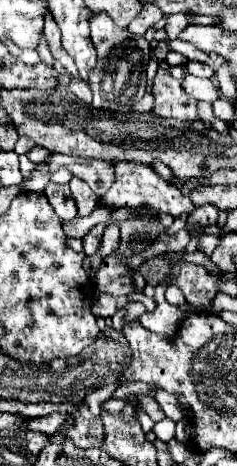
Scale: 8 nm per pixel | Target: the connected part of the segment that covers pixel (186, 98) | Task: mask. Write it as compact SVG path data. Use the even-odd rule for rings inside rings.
M161 70L153 80L151 94L155 96L155 114L187 122L197 120L197 100L171 74Z

